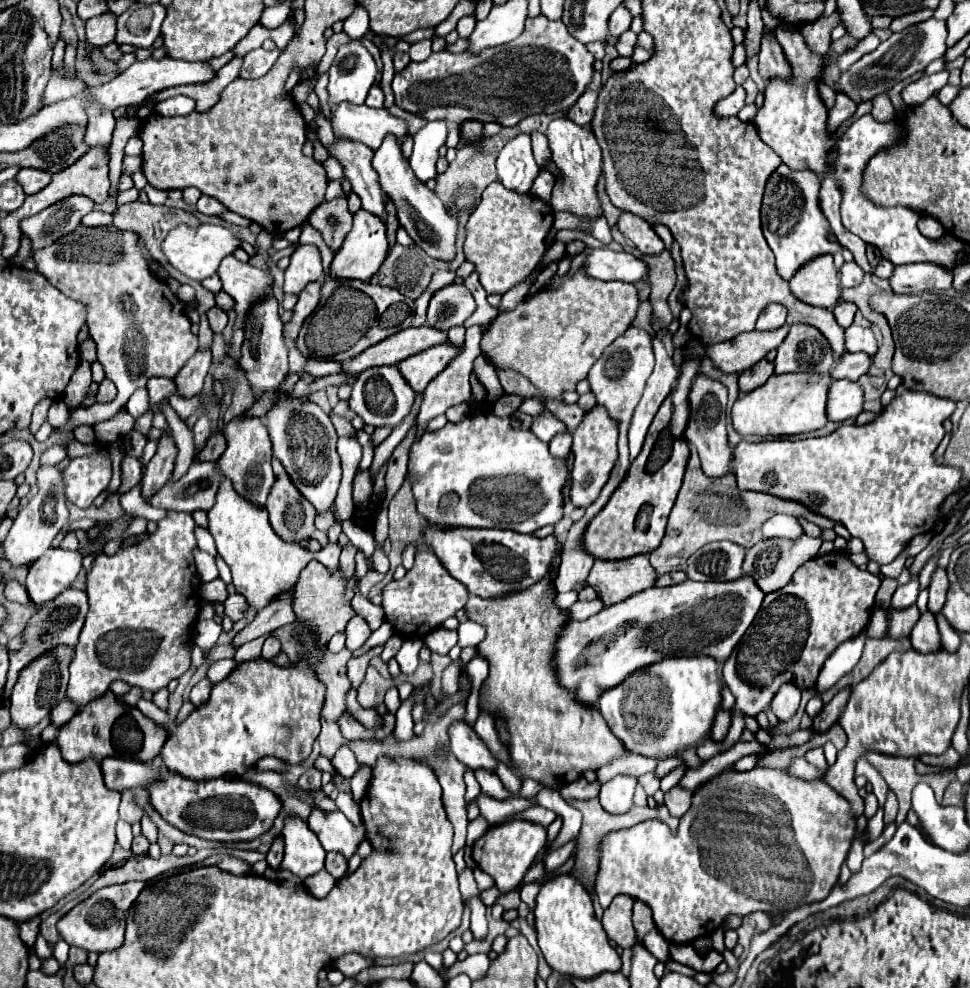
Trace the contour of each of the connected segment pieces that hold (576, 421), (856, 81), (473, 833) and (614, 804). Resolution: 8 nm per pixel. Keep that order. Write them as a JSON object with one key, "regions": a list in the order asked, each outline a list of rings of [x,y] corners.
{"regions":[[[[547,400],[547,402],[545,402],[545,408],[547,408],[557,420],[561,420],[561,422],[565,424],[565,428],[567,428],[569,434],[581,424],[583,414],[585,414],[585,410],[581,410],[577,404],[565,404],[565,402],[557,404],[557,400]]],[[[929,18],[921,24],[909,26],[903,32],[897,32],[889,40],[881,42],[875,52],[865,54],[849,70],[841,72],[839,78],[835,80],[835,92],[837,94],[843,92],[855,104],[873,100],[877,94],[883,94],[883,92],[891,90],[897,82],[913,76],[915,72],[925,70],[925,66],[929,62],[933,62],[937,58],[943,58],[943,54],[947,50],[945,38],[947,38],[947,28],[945,28],[945,22],[941,22],[941,20]]],[[[475,818],[473,822],[469,822],[469,832],[467,832],[467,844],[471,842],[471,846],[475,844],[475,840],[479,838],[479,836],[483,836],[485,834],[485,830],[487,830],[487,820],[485,818]]],[[[615,776],[601,784],[599,802],[609,814],[625,814],[633,806],[633,792],[637,786],[635,776]]]]}

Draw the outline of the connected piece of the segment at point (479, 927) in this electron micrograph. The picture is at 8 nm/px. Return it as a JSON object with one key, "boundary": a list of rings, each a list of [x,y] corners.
{"boundary":[[[477,896],[477,898],[469,900],[469,908],[471,908],[471,932],[473,932],[473,938],[475,940],[485,940],[487,938],[487,918],[485,918],[487,906]]]}

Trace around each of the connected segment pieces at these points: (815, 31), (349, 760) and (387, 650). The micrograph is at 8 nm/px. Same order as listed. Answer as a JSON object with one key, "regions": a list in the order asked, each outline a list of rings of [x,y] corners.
{"regions":[[[[833,14],[827,18],[815,20],[813,24],[805,24],[805,28],[801,28],[801,34],[813,52],[825,56],[831,46],[831,30],[837,24],[839,24],[839,18]]],[[[343,746],[343,748],[335,754],[335,758],[333,758],[333,768],[335,768],[335,772],[337,772],[339,776],[343,776],[343,778],[353,778],[353,774],[359,770],[359,764],[357,764],[353,752],[351,752],[347,746]]],[[[393,635],[385,644],[382,653],[382,660],[386,663],[394,658],[403,644],[403,640],[399,635]]]]}

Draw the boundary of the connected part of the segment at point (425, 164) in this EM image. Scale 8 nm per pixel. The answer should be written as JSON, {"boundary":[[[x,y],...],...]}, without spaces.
{"boundary":[[[433,120],[433,122],[427,122],[427,126],[421,128],[413,136],[415,148],[409,158],[409,166],[411,166],[413,174],[417,176],[417,180],[421,180],[423,184],[431,178],[435,178],[435,174],[437,174],[435,172],[437,150],[445,144],[447,132],[449,132],[449,124],[445,120]]]}

